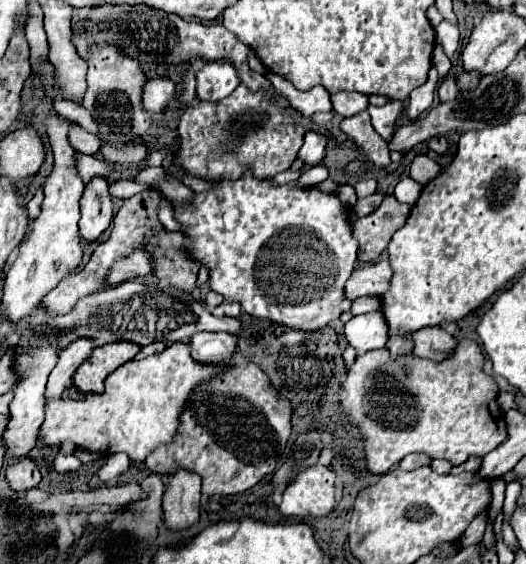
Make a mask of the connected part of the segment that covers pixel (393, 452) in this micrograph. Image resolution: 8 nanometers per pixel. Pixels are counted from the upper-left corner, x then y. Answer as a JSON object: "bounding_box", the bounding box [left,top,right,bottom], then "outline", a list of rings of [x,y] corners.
{"bounding_box":[340,339,508,475],"outline":[[[462,339],[452,355],[440,363],[414,355],[400,355],[400,359],[392,359],[386,347],[366,351],[356,357],[340,385],[340,389],[346,391],[346,397],[340,401],[340,409],[354,421],[350,425],[362,435],[368,471],[372,475],[382,475],[410,453],[424,453],[430,459],[446,459],[452,465],[460,465],[470,455],[482,457],[504,443],[508,433],[504,411],[498,405],[498,385],[482,371],[482,365],[482,349],[472,339]]]}

